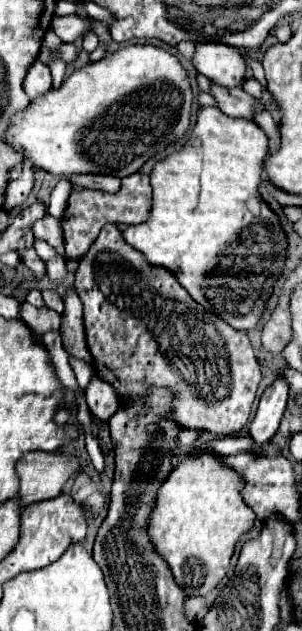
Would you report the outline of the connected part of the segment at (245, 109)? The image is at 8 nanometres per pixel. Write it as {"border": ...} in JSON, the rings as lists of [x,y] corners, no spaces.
{"border":[[[211,83],[211,95],[217,101],[217,107],[229,117],[253,117],[255,109],[261,109],[261,101],[245,93],[241,87],[221,87]]]}

